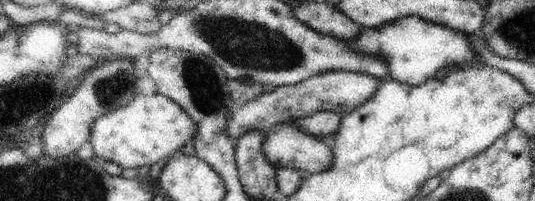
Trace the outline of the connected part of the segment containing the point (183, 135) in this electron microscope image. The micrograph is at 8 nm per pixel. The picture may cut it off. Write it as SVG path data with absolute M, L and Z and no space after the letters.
M158 92L140 94L127 106L94 121L90 142L94 156L117 163L123 169L143 168L167 161L174 151L182 151L197 134L194 119L175 101Z

